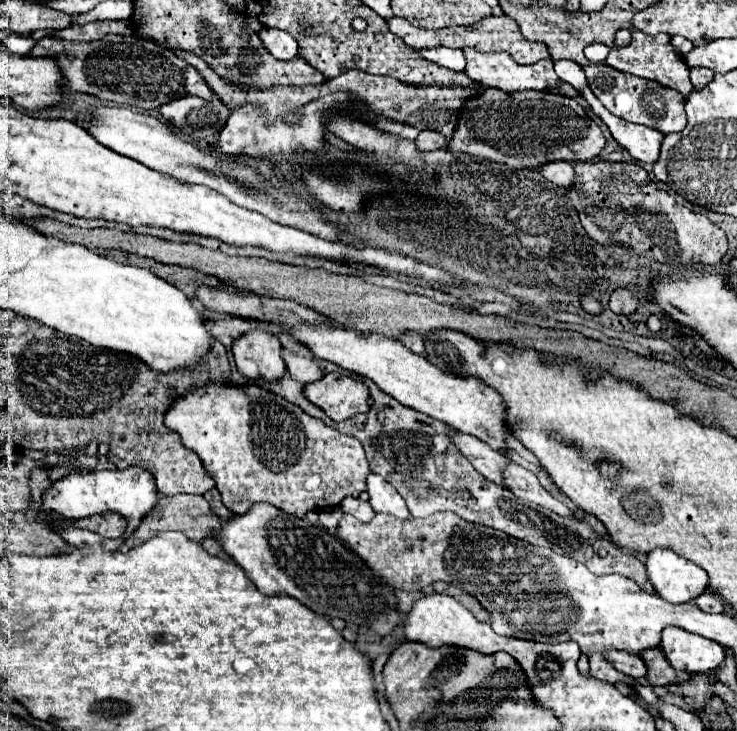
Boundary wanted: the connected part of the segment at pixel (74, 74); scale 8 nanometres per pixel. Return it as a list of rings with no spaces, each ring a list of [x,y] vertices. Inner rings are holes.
[[[105,35],[97,41],[65,41],[59,37],[43,37],[29,53],[31,57],[51,57],[63,75],[63,87],[83,91],[99,99],[107,99],[127,107],[159,109],[161,105],[185,95],[211,101],[211,93],[203,75],[185,59],[179,59],[171,49],[163,49],[155,41],[135,35]]]

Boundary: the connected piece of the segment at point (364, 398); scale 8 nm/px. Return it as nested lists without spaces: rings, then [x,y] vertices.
[[[325,373],[321,379],[305,385],[303,395],[333,421],[345,421],[357,413],[365,413],[371,405],[369,389],[361,381],[337,373]]]

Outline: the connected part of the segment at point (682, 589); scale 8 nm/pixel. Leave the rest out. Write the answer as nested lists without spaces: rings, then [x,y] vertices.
[[[669,547],[649,551],[645,567],[653,589],[669,603],[689,603],[707,589],[707,571]]]

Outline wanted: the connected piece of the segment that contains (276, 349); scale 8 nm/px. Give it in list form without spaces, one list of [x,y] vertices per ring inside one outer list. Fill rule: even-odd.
[[[253,329],[233,343],[233,357],[239,373],[251,381],[279,381],[285,375],[281,343],[275,333]]]

